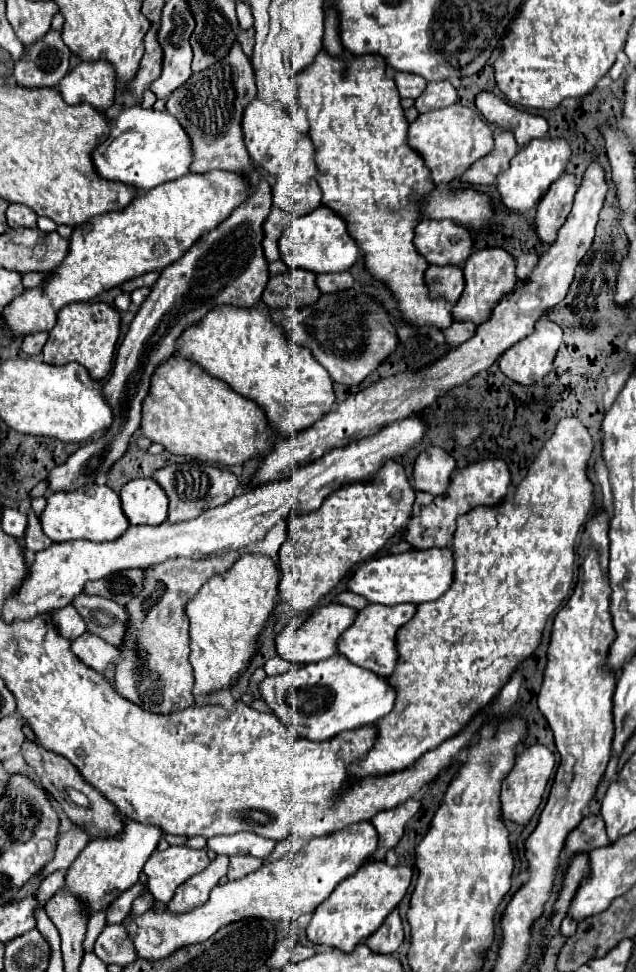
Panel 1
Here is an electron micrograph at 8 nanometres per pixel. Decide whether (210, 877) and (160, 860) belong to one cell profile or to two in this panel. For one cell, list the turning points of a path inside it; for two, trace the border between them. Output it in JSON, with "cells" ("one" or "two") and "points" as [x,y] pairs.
{"cells":"two","points":[[166,907],[173,898],[177,887],[180,887],[193,875],[198,875],[201,871],[204,871],[209,866],[210,861]]}

